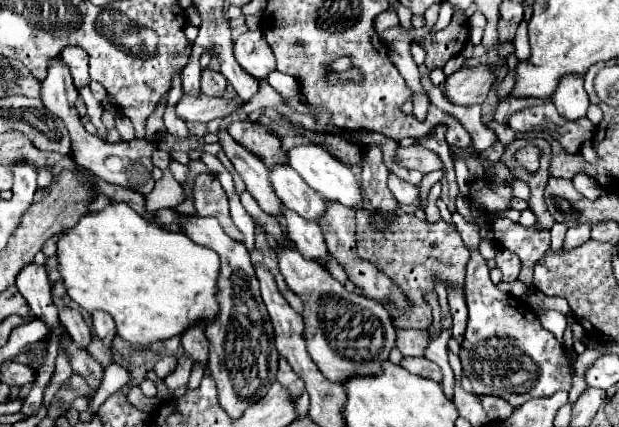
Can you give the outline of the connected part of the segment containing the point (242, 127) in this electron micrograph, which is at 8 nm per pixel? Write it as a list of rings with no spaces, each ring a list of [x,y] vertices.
[[[235,122],[229,126],[229,134],[237,144],[245,146],[251,154],[257,154],[265,166],[275,166],[275,164],[287,164],[287,150],[281,148],[281,138],[265,132],[261,126],[253,126],[253,122]]]

